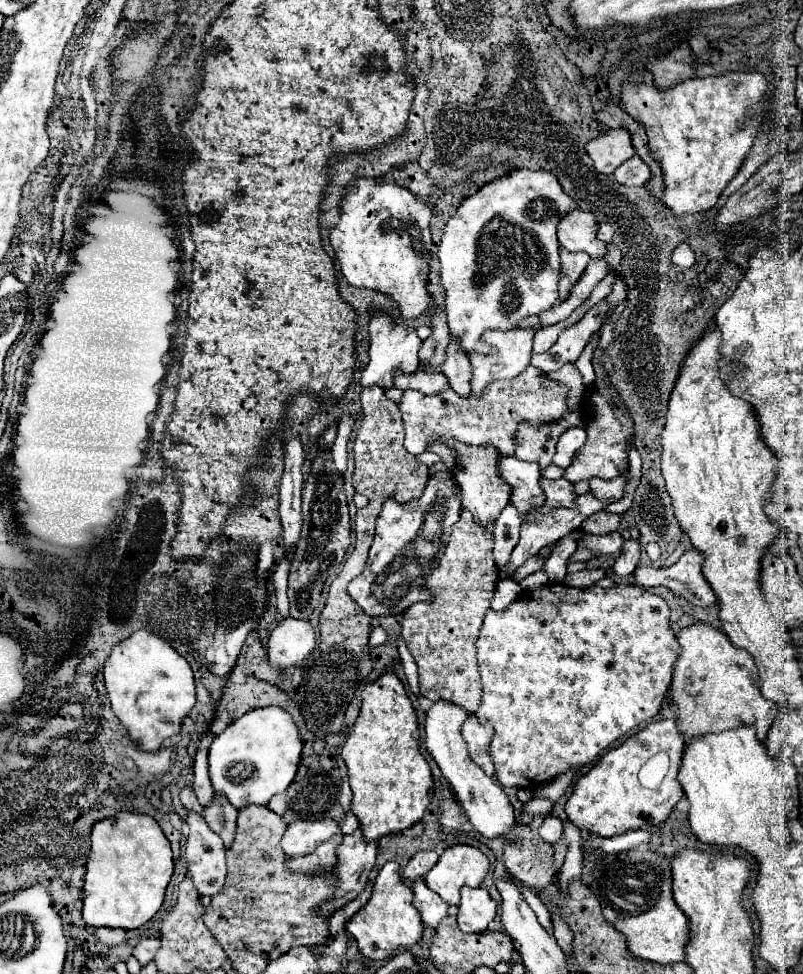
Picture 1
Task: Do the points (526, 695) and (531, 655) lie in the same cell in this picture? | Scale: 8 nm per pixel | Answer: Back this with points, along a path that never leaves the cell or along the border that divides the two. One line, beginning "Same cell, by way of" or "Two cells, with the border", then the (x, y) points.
Same cell, by way of (526, 675)

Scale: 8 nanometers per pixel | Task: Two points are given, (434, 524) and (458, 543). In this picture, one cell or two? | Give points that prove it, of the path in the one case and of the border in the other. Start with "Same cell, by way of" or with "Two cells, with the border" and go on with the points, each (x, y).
Two cells, with the border (430, 590), (426, 587), (427, 578), (430, 578), (431, 574), (439, 567), (440, 557), (447, 547), (453, 526), (459, 521), (462, 507)

